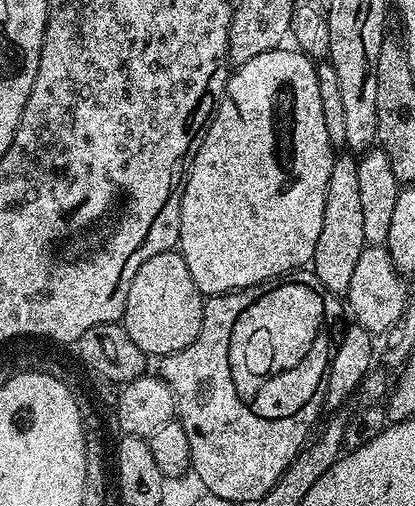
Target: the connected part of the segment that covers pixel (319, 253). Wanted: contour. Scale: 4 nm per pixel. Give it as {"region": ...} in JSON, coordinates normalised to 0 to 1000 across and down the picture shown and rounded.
{"region":[[[819,304],[800,318],[795,360],[786,375],[786,415],[776,423],[776,462],[752,504],[749,536],[776,557],[783,579],[836,579],[853,524],[880,488],[872,462],[872,397],[863,385],[863,316],[848,304]]]}

